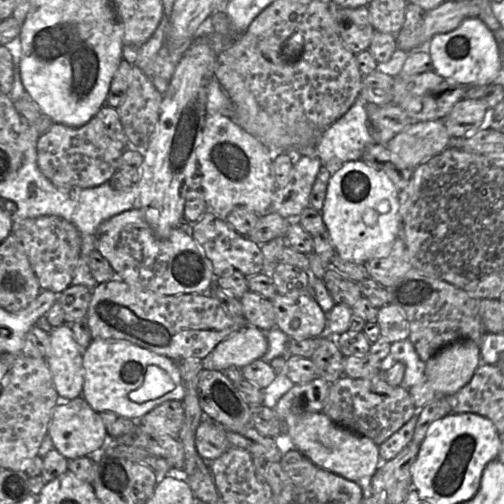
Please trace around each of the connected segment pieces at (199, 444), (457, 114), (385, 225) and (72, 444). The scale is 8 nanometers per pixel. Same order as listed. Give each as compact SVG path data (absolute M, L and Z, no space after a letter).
M204 418L195 432L195 446L205 461L213 461L232 446L221 424Z
M463 99L453 107L446 117L439 120L443 120L451 138L459 138L464 135L471 136L479 130L488 109L487 105L481 99Z
M348 161L330 176L321 210L335 252L355 264L387 257L399 236L400 214L397 191L382 170L364 161Z
M83 396L71 400L60 400L52 412L48 427L54 449L68 460L80 457L92 457L108 441L108 434L100 413L91 408Z

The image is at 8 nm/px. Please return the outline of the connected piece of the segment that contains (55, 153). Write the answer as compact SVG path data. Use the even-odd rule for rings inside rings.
M96 116L80 127L71 127L61 123L52 126L41 134L37 142L37 162L43 175L56 187L90 188L108 182L119 168L119 161L125 150L125 144L112 139L102 123Z

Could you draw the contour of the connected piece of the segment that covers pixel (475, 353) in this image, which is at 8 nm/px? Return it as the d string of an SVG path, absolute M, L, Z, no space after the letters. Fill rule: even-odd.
M469 339L455 341L426 362L426 381L438 396L451 396L469 383L481 364L484 363L475 342Z

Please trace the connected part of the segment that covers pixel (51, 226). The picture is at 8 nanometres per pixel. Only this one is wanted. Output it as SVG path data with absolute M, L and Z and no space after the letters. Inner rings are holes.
M56 215L13 222L11 233L22 243L41 290L62 293L71 285L81 251L81 236L74 224Z

